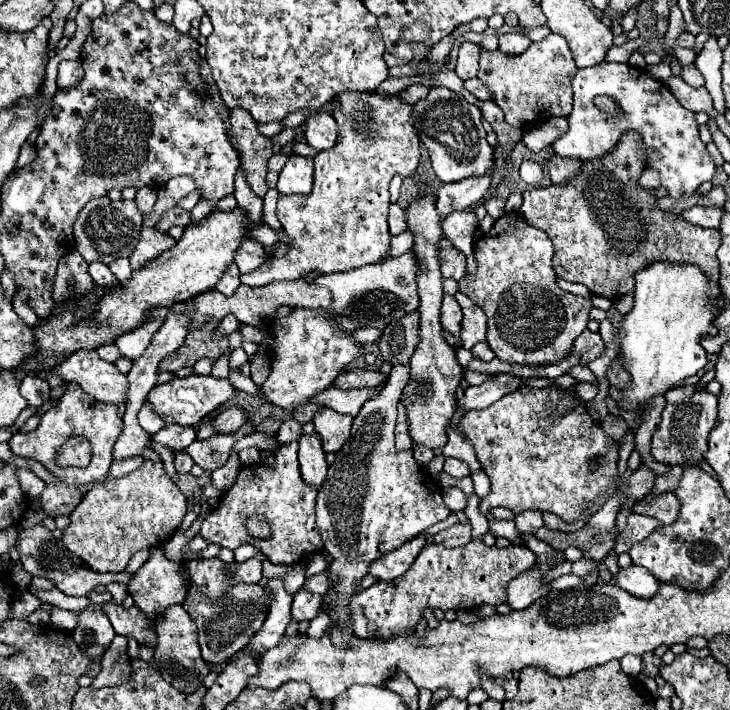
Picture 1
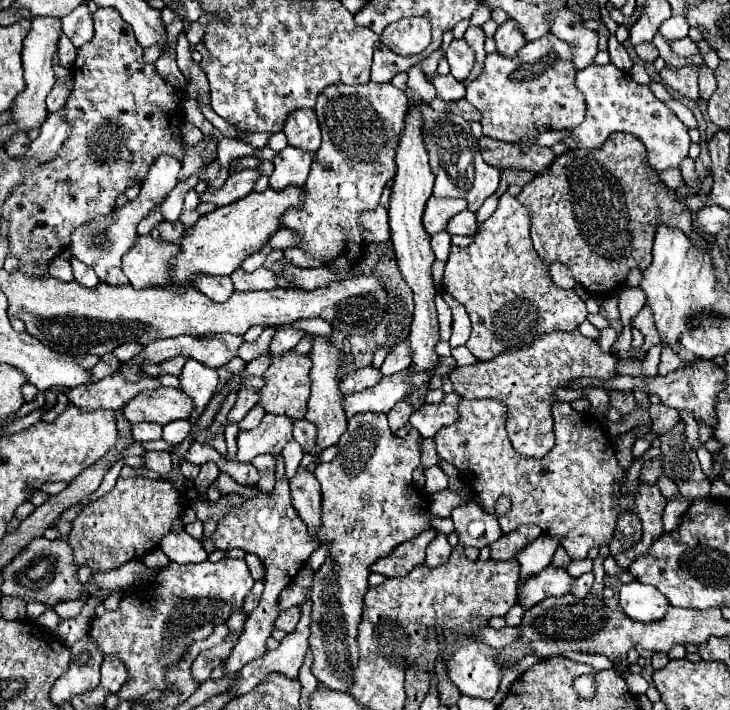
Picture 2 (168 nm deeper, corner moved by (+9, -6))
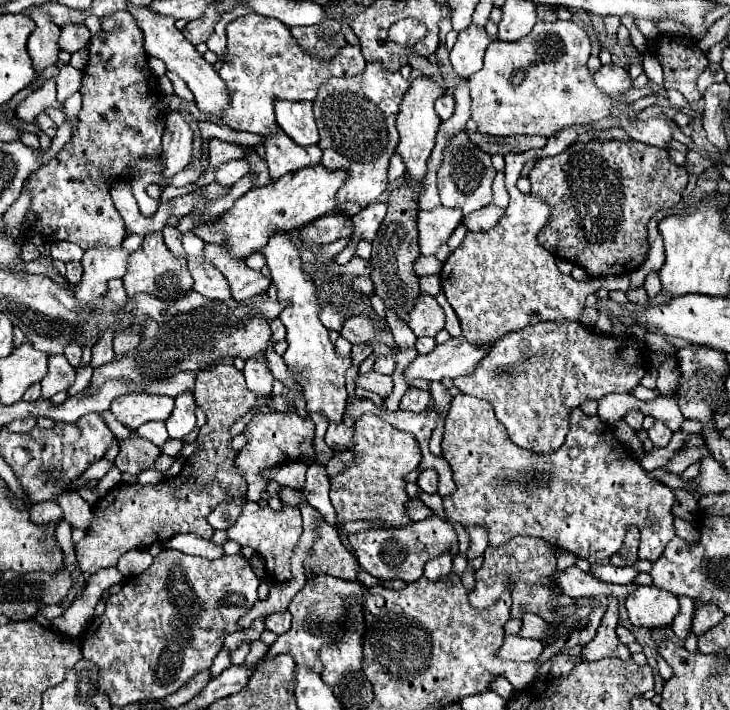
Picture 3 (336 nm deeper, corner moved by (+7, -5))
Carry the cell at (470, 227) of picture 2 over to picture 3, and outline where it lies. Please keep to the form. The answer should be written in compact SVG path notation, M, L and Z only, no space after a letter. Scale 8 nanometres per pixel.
M487 205L485 209L479 209L479 211L471 213L469 217L465 217L463 225L471 231L489 231L501 221L503 215L505 215L505 209L501 209L497 205Z

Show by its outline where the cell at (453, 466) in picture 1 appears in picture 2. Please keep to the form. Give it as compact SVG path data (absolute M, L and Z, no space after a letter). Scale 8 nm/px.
M431 466L431 468L425 470L425 490L429 494L445 490L447 482L449 482L449 476L439 466Z

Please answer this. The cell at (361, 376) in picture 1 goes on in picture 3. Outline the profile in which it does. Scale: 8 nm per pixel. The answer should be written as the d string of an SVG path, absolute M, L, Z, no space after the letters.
M369 371L367 375L359 375L357 377L357 387L363 387L367 391L373 391L377 393L379 397L389 397L391 391L393 391L393 381L389 375L381 375L381 373L375 373L375 371Z

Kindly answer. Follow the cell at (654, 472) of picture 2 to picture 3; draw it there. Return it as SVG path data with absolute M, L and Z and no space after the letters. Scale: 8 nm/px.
M687 445L683 447L675 457L673 461L665 467L669 473L683 473L691 463L699 463L703 457L711 455L711 451L707 449L707 445L699 445L699 447L693 447L693 445Z

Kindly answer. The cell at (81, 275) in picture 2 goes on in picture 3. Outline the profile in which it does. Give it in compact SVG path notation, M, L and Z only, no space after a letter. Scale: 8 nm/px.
M75 261L67 263L67 275L65 275L65 279L69 283L79 283L81 277L83 277L83 267L79 263L75 263Z

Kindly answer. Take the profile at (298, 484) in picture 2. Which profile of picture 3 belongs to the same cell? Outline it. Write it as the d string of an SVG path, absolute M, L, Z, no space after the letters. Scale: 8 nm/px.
M319 523L315 527L317 541L305 563L305 573L321 573L321 567L327 575L333 575L343 581L357 581L357 559L341 543L339 533L329 523Z

